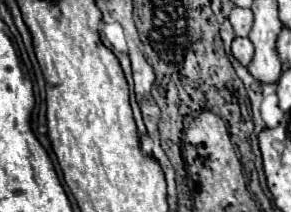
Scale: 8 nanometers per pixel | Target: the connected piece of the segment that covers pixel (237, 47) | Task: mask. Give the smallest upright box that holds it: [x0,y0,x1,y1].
[233,37,253,65]

